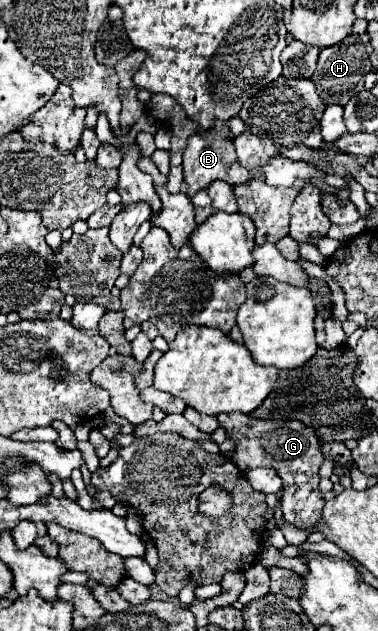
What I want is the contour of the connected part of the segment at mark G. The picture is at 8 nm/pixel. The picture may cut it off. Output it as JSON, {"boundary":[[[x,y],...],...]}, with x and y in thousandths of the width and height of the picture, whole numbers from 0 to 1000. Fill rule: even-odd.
{"boundary":[[[577,656],[571,659],[582,675],[598,681],[603,694],[624,700],[624,713],[614,726],[624,729],[635,745],[661,745],[661,742],[725,742],[735,754],[746,758],[746,786],[757,796],[746,796],[746,815],[751,824],[778,830],[783,837],[820,837],[836,830],[852,818],[852,802],[857,789],[841,773],[847,754],[841,742],[852,735],[852,713],[847,713],[847,697],[831,688],[825,678],[804,675],[794,666],[778,669],[778,675],[741,675],[735,669],[720,666],[688,666],[667,662],[656,656]]]}

